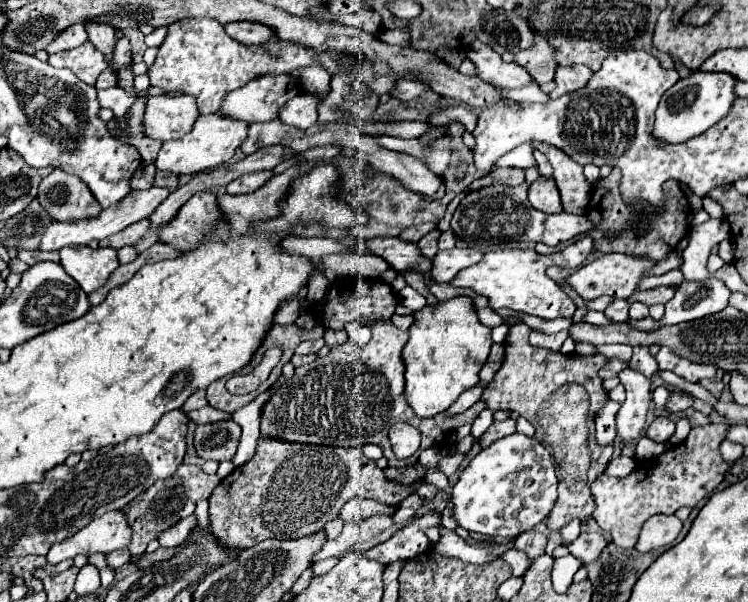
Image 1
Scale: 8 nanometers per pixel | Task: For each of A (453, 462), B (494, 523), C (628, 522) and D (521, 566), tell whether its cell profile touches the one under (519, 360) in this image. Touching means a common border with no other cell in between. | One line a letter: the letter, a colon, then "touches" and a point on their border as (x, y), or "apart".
A: apart
B: touches (557, 479)
C: touches (593, 501)
D: apart

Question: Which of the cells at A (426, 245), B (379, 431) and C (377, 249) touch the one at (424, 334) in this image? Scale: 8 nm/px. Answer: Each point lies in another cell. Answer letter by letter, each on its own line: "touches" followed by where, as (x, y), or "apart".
A: apart
B: touches (404, 385)
C: apart

